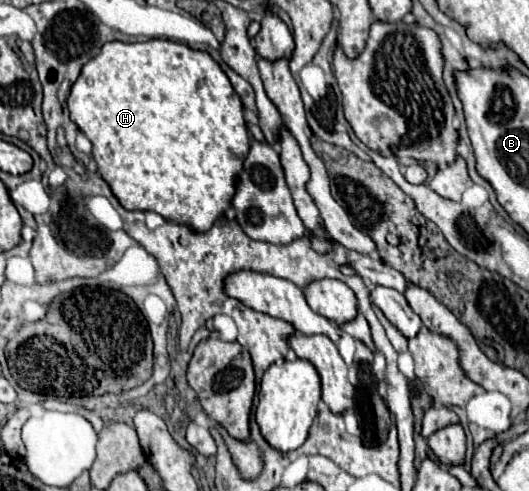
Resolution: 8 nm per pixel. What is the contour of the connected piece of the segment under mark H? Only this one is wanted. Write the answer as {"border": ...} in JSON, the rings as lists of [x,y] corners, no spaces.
{"border":[[[153,38],[147,42],[109,42],[81,68],[81,76],[67,98],[71,120],[93,144],[93,158],[103,180],[127,210],[153,210],[165,220],[207,232],[229,208],[235,176],[249,152],[243,102],[219,64],[187,44]]]}

